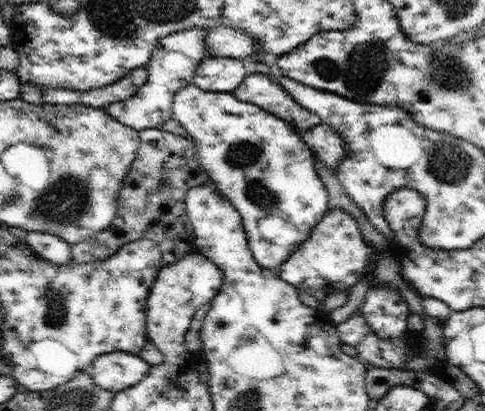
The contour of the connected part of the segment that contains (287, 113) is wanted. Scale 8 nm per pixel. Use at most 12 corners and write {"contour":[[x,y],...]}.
{"contour":[[250,72],[232,91],[298,135],[321,124],[267,73]]}

